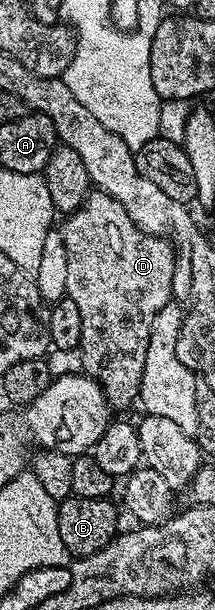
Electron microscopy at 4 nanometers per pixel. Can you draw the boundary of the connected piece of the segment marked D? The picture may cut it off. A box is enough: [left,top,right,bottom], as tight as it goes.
[62,188,175,411]

